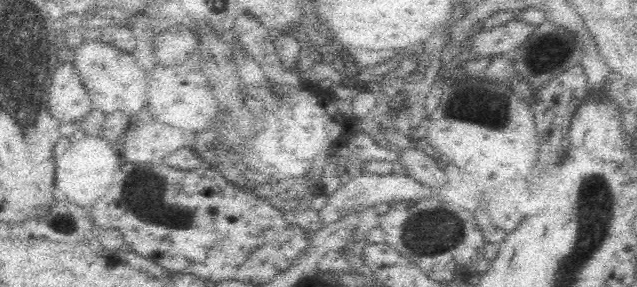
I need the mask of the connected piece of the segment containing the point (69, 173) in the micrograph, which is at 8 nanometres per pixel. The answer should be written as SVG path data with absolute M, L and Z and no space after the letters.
M69 136L60 148L67 147L67 151L59 151L56 158L55 190L58 195L64 200L73 199L83 209L88 209L94 201L103 197L113 185L114 175L121 167L121 155L117 155L109 145L115 144L107 139L102 142L100 139Z

